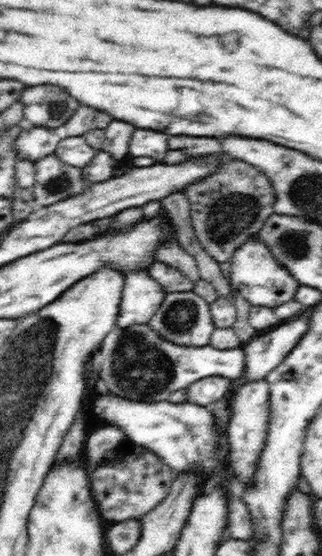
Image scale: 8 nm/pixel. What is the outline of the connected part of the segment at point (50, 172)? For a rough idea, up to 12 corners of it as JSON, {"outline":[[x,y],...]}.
{"outline":[[55,153],[37,160],[30,190],[38,208],[93,184]]}

